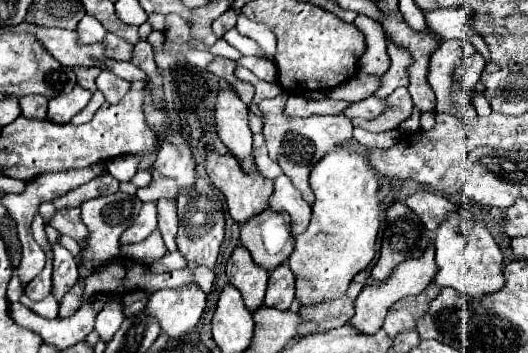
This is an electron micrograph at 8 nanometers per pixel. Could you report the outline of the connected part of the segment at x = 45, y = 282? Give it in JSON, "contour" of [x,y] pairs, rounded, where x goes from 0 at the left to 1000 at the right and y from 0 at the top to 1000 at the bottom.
{"contour":[[[89,737],[83,765],[61,793],[49,805],[49,839],[57,850],[80,850],[87,844],[87,833],[97,830],[98,816],[98,771],[100,771],[100,737]]]}

